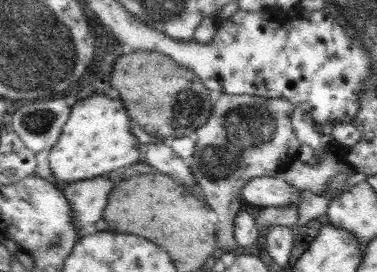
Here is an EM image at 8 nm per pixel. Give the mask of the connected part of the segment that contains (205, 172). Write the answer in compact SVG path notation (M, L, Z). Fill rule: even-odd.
M220 95L214 97L212 110L207 122L197 129L195 151L185 163L194 175L199 191L205 195L205 203L219 215L217 237L223 252L239 251L234 238L234 219L243 202L241 189L254 177L275 176L299 157L301 143L293 133L291 115L294 105L285 99L261 98L253 95Z

